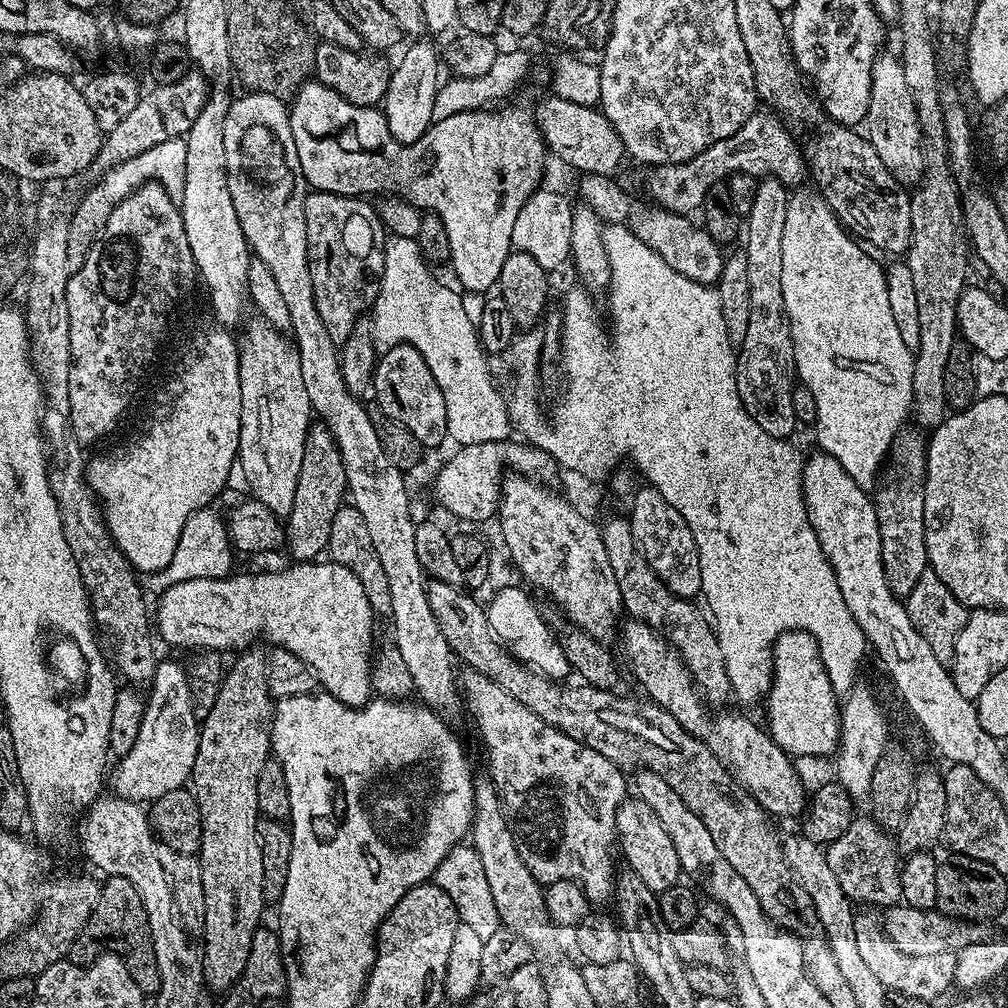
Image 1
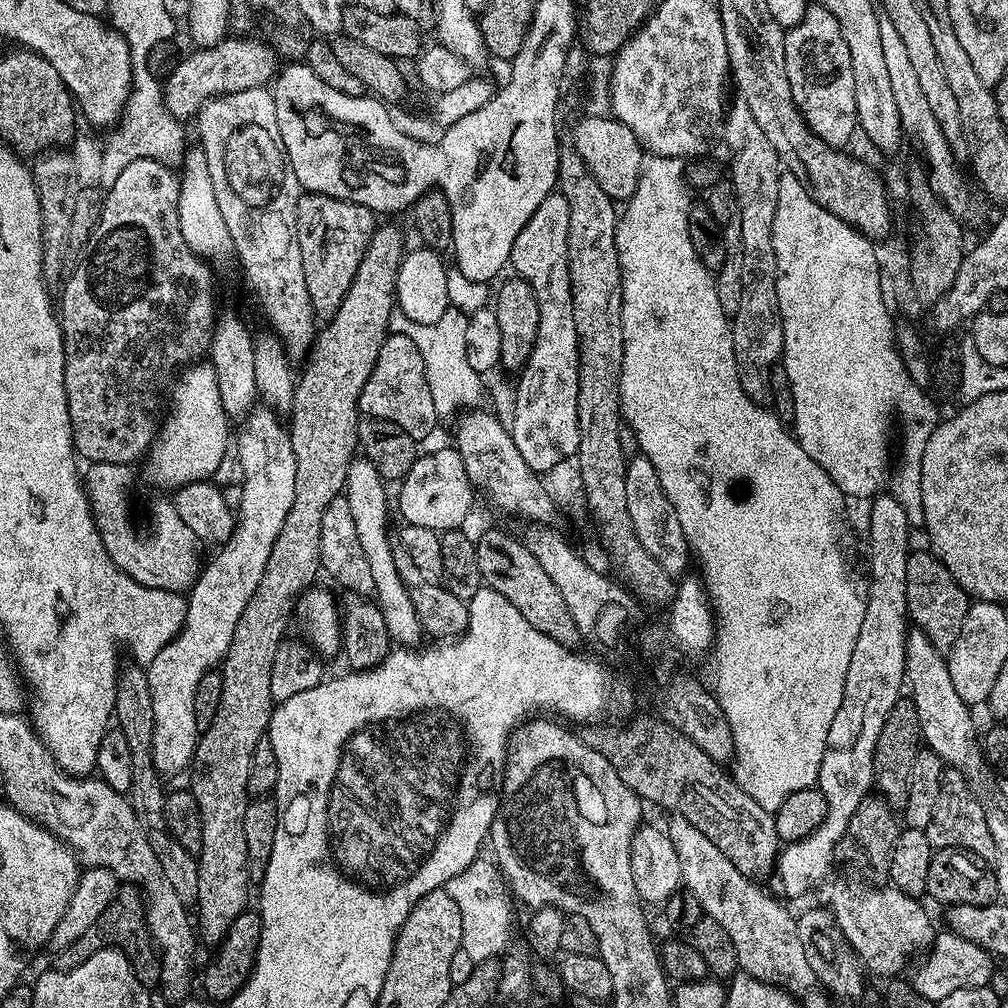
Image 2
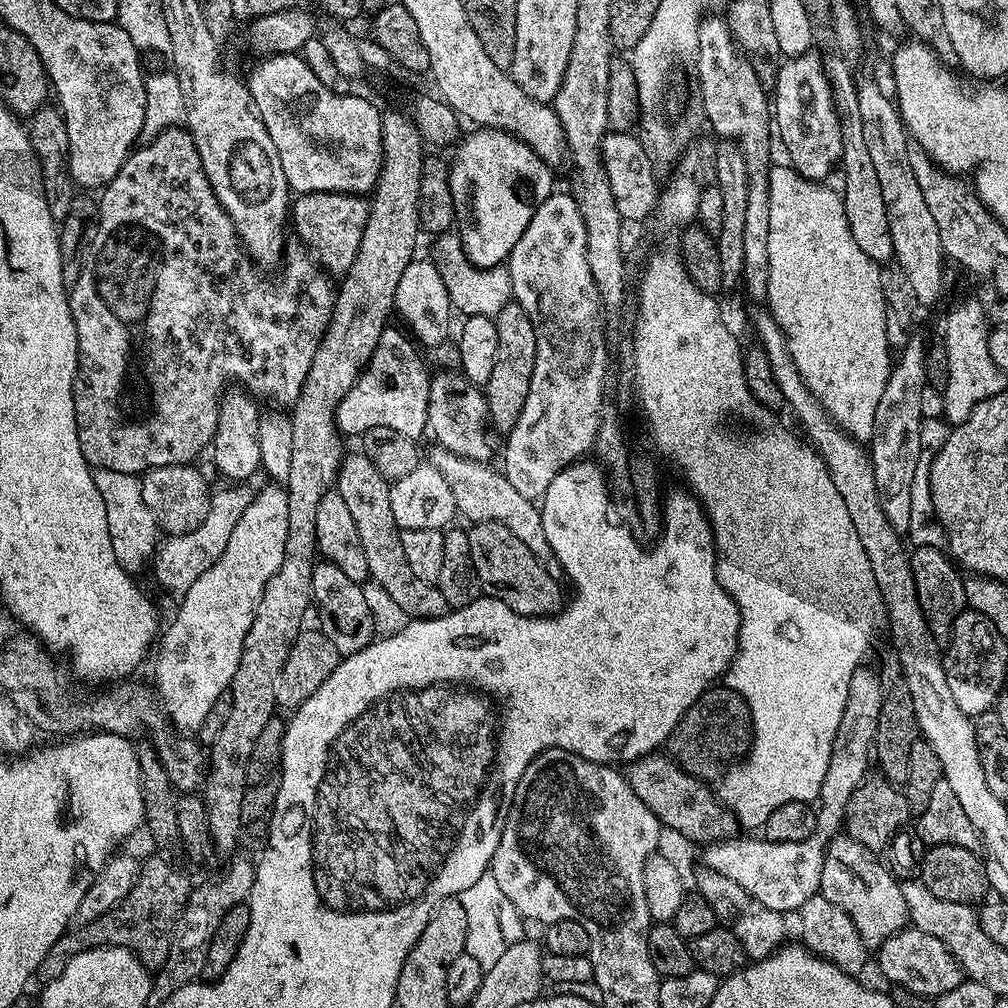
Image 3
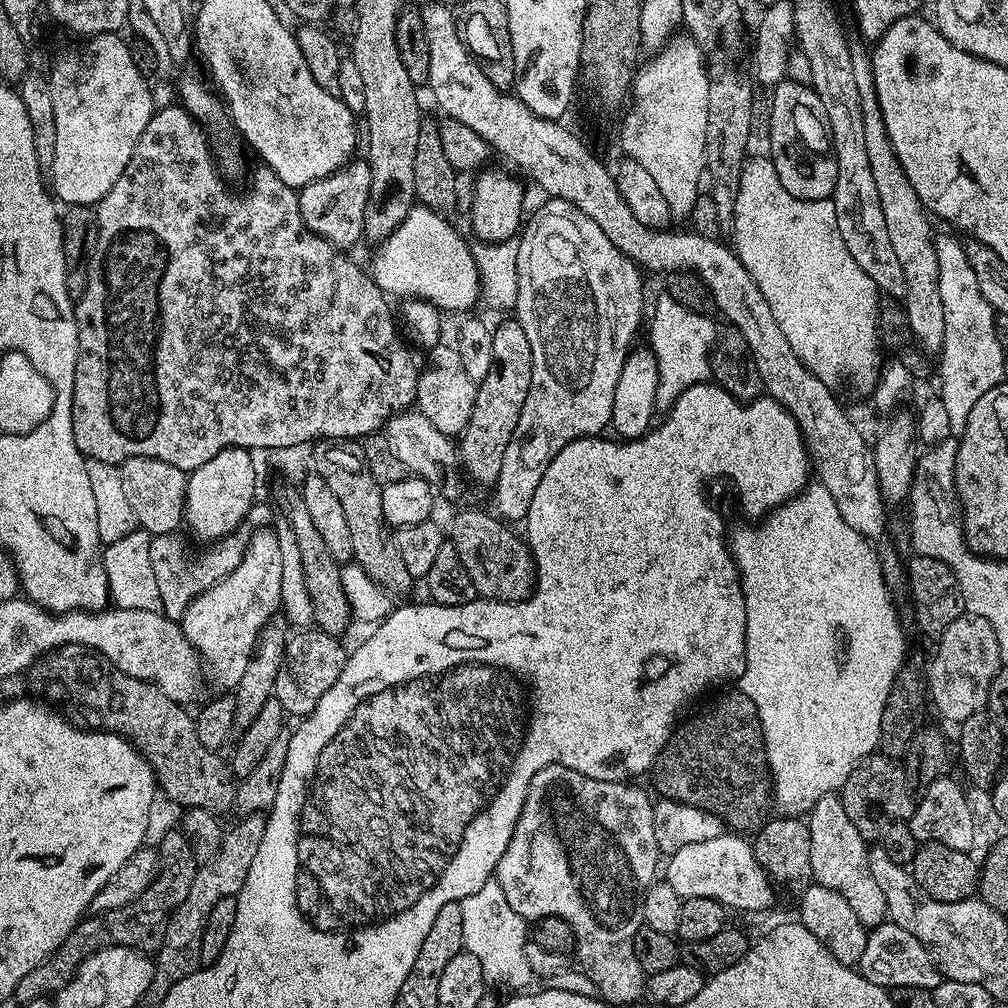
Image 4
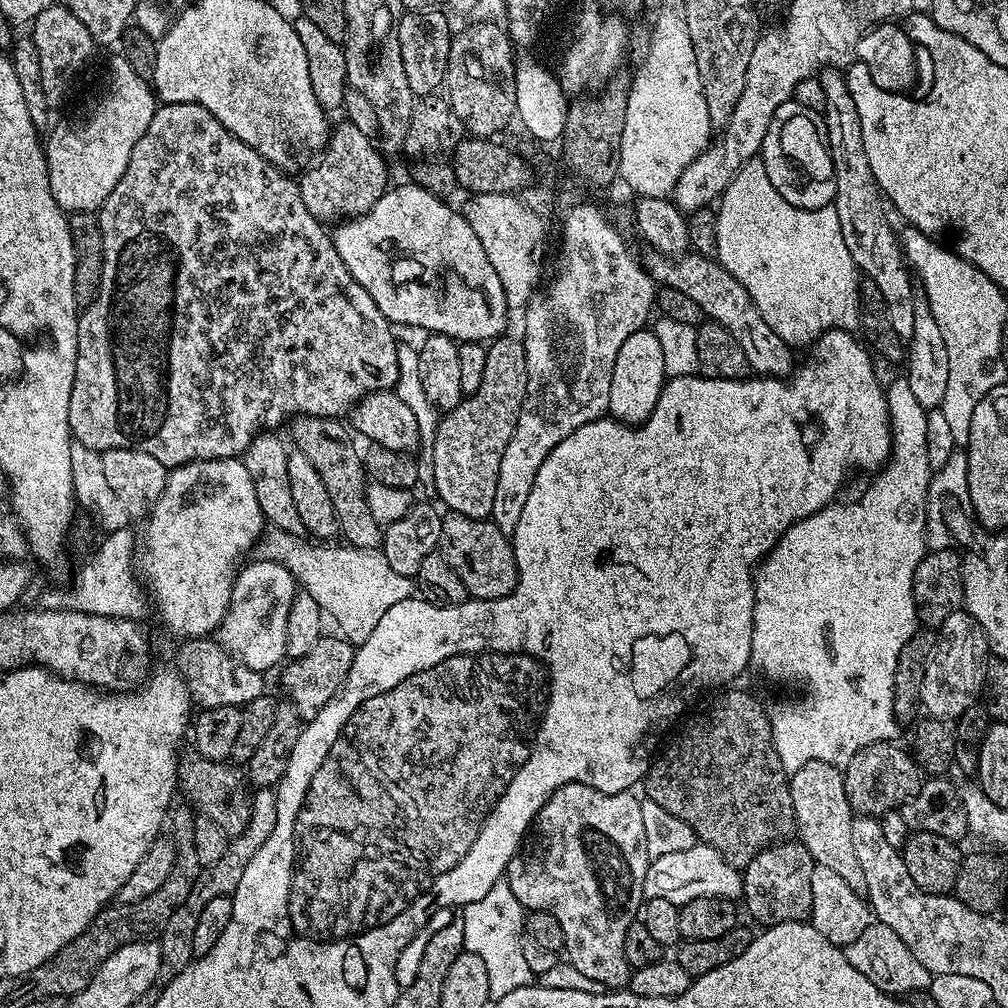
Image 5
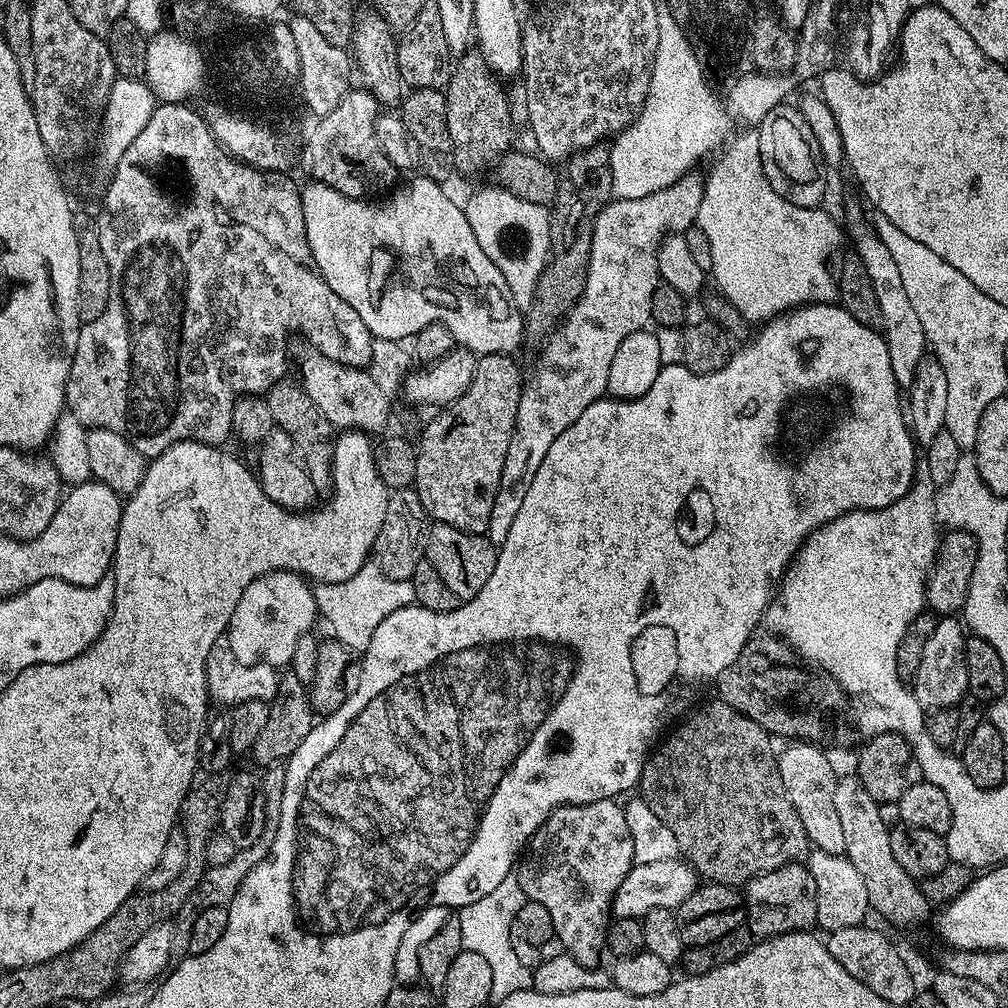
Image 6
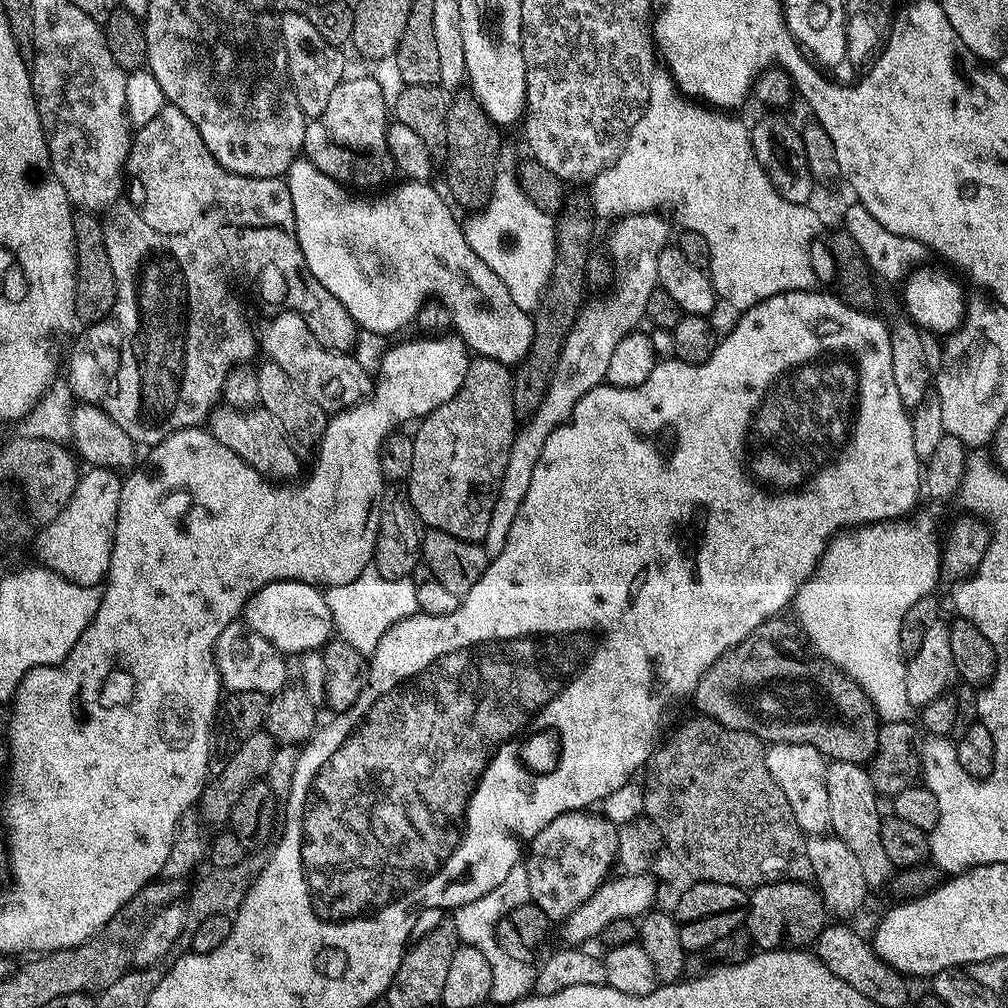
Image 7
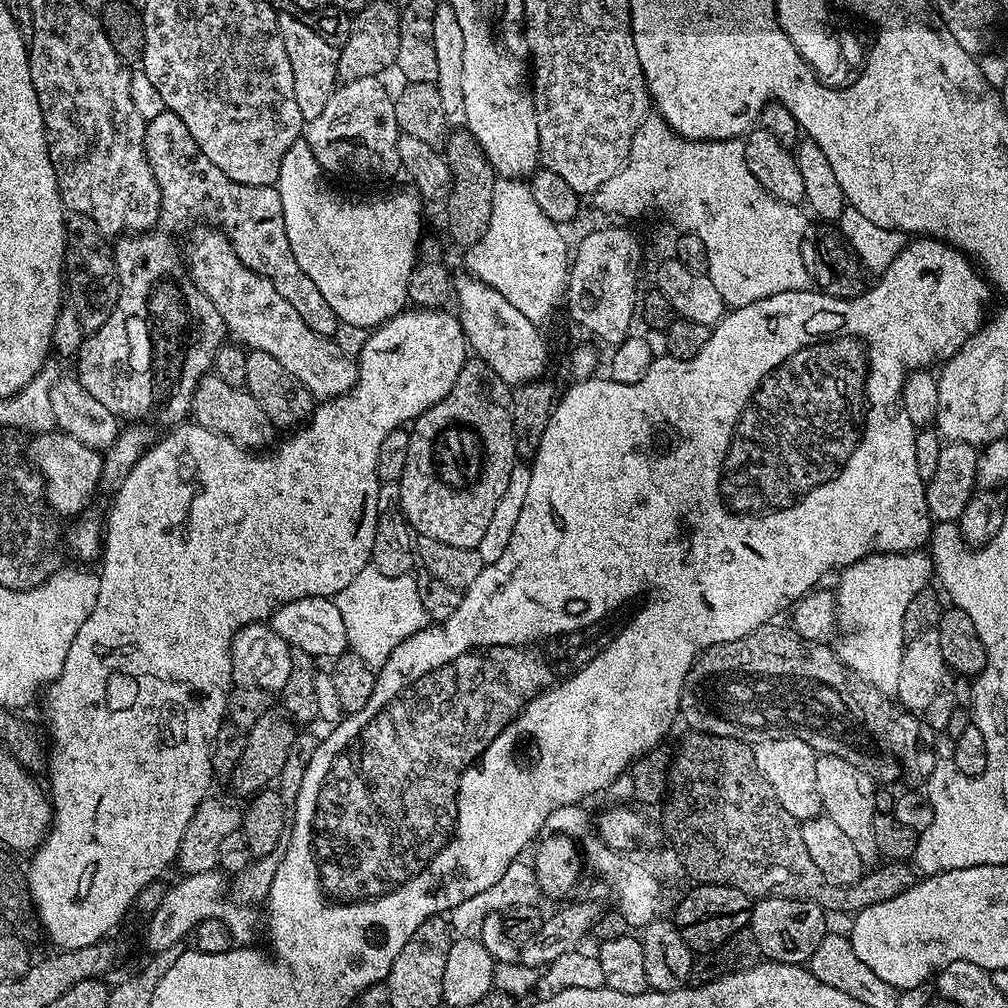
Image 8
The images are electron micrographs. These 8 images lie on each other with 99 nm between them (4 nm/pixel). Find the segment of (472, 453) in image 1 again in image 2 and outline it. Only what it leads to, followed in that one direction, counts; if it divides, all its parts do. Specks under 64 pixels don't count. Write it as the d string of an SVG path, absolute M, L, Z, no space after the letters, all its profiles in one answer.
M452 446L440 448L437 452L428 452L425 456L424 453L417 455L414 466L404 475L404 479L399 481L398 488L400 488L400 512L404 515L402 518L404 524L426 526L430 530L443 534L459 529L463 525L460 523L472 512L474 485L466 474L462 458Z

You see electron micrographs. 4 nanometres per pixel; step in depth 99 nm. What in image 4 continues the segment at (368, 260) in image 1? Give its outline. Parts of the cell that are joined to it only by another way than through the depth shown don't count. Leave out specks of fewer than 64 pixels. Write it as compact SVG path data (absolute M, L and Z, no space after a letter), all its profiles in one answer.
M353 158L338 170L334 170L334 174L326 178L318 178L305 188L299 189L300 213L304 225L323 240L329 240L336 248L352 250L348 248L354 247L359 242L360 236L362 240L365 235L364 219L371 181L372 171L367 159Z

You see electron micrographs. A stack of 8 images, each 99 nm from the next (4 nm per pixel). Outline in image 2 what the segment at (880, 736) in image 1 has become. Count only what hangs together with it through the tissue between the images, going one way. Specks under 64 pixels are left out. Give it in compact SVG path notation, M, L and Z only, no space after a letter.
M880 494L871 504L872 509L868 512L868 572L872 581L868 588L866 584L862 630L858 630L858 642L854 642L849 670L845 674L842 702L830 724L826 750L820 763L818 787L822 798L826 798L826 818L822 820L822 826L806 838L791 841L777 859L774 876L780 879L788 896L806 895L834 864L838 842L842 834L846 834L846 826L850 826L850 814L854 814L854 810L858 810L858 802L865 800L873 791L874 746L906 684L904 637L910 628L906 606L910 525L906 510L895 496Z

